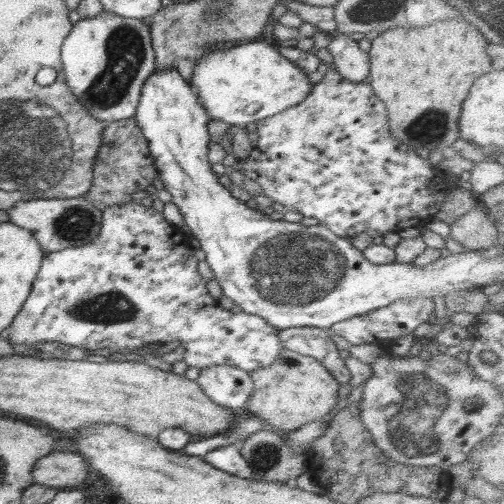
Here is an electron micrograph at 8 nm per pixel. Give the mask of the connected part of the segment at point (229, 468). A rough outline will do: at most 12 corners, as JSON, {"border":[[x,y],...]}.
{"border":[[239,444],[210,450],[202,458],[228,474],[263,480],[244,460]]}

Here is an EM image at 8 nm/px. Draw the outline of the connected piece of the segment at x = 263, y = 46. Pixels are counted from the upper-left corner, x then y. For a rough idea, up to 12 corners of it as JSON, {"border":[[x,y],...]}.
{"border":[[262,39],[195,60],[212,119],[245,126],[316,85]]}

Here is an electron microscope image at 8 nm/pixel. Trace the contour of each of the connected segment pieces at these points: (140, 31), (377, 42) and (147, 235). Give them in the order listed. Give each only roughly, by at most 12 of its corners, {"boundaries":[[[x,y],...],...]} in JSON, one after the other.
{"boundaries":[[[104,10],[64,39],[66,86],[92,118],[135,116],[156,69],[142,19]],[[469,22],[390,28],[369,85],[390,134],[448,153],[492,71]],[[133,201],[43,256],[12,344],[268,368],[264,318],[224,310],[188,232]]]}

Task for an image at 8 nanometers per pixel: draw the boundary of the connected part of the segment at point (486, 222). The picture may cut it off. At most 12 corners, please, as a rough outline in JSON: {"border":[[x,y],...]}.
{"border":[[479,205],[449,237],[466,250],[490,250],[502,228]]}

